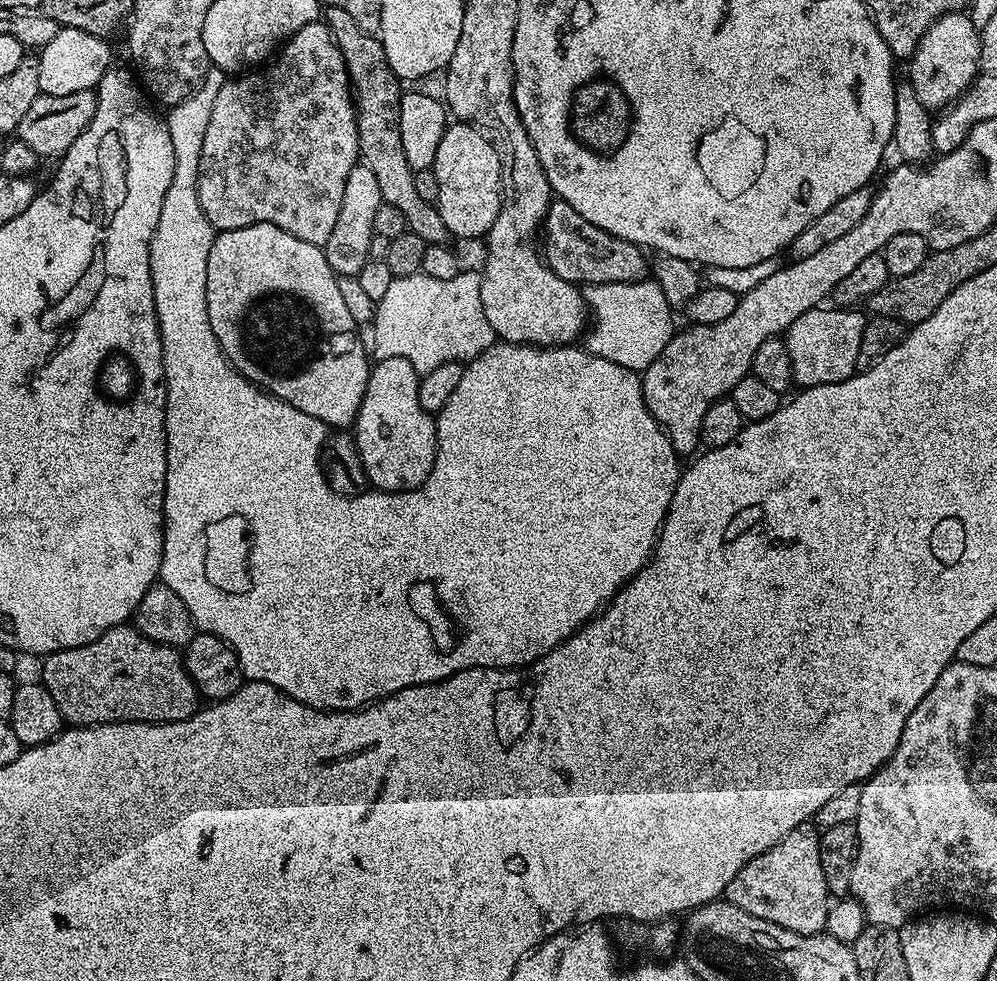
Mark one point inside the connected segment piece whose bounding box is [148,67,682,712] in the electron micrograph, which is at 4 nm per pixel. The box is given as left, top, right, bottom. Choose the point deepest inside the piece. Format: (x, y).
(551, 480)

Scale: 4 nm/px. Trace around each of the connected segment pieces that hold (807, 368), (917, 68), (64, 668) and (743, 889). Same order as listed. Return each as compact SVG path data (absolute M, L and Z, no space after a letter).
M828 307L812 308L802 314L802 318L794 318L783 337L790 354L793 381L800 384L801 389L848 380L857 371L856 363L862 360L860 347L866 323L865 313L852 308Z
M964 10L946 14L932 23L907 65L907 83L911 84L914 94L918 94L918 102L922 102L922 106L930 110L943 110L972 85L981 71L981 35L981 29L974 26L971 15Z
M119 624L117 628L106 630L102 638L92 644L70 650L58 650L43 657L39 683L50 690L54 706L58 706L61 716L72 726L93 724L169 724L188 720L201 707L202 697L196 683L184 665L183 655L168 644L159 644L146 638L134 626Z
M815 823L803 824L782 838L782 842L758 854L758 858L750 858L750 862L730 878L730 886L724 891L726 899L746 910L746 914L774 922L774 926L782 926L799 936L823 933L828 926L830 893L822 874L820 834L821 829Z

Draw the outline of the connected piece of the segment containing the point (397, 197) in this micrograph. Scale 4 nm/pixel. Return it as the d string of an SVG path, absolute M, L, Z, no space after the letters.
M327 9L326 23L336 38L336 45L348 68L348 78L356 105L362 163L370 166L378 182L378 190L382 190L384 203L401 212L402 218L406 218L408 223L408 231L418 234L418 238L422 238L425 244L448 244L450 233L446 222L442 222L436 205L426 202L426 198L422 198L418 190L414 190L416 173L406 162L399 130L402 84L394 70L390 70L383 46L373 33L364 32L362 26L356 25L350 19L350 14L345 14L343 10Z

